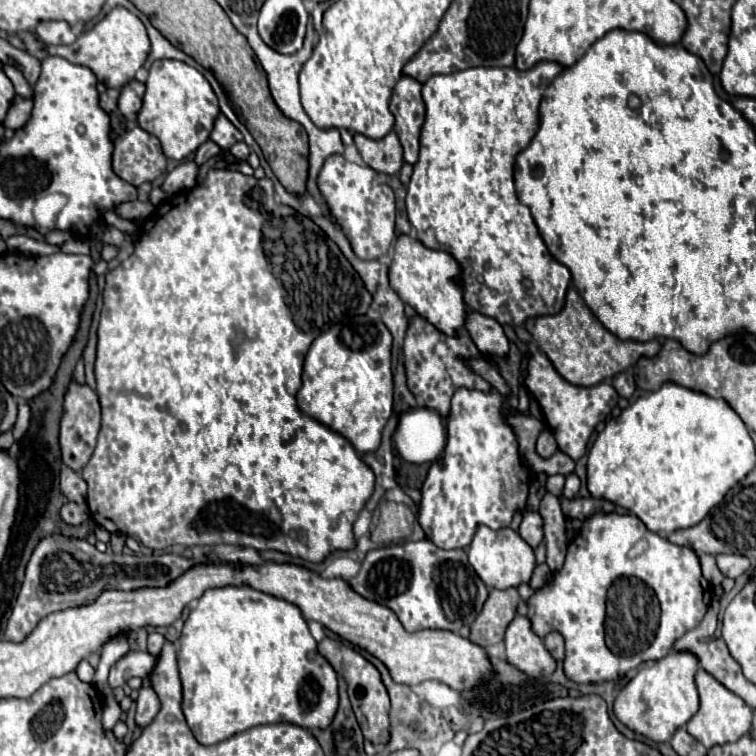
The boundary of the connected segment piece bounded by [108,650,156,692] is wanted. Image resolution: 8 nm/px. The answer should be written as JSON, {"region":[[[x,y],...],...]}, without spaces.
{"region":[[[140,650],[128,652],[124,658],[116,662],[116,666],[112,666],[108,674],[108,690],[112,692],[114,688],[126,684],[126,680],[132,676],[140,676],[140,678],[148,676],[154,664],[156,664],[156,658],[148,652],[140,652]]]}

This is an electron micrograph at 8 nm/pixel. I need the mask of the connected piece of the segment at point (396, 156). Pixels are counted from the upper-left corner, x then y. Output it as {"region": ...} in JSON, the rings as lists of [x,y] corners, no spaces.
{"region":[[[390,132],[388,136],[380,138],[380,140],[372,140],[364,134],[354,134],[354,144],[356,144],[364,164],[374,168],[376,172],[384,172],[384,174],[400,172],[404,158],[402,158],[400,140],[394,132]]]}

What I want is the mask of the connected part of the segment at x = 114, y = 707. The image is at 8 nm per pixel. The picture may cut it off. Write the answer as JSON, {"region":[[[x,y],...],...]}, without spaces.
{"region":[[[110,696],[104,704],[104,714],[102,714],[102,728],[104,732],[110,732],[114,728],[114,724],[120,718],[120,704],[114,700],[114,696]]]}

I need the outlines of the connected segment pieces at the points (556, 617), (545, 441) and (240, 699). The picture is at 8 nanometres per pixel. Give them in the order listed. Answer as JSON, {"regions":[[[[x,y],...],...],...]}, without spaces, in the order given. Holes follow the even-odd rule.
{"regions":[[[[598,512],[582,524],[578,536],[570,542],[564,566],[558,572],[554,572],[552,578],[526,600],[526,604],[528,604],[528,620],[532,624],[534,634],[544,638],[550,632],[560,632],[564,636],[564,644],[566,644],[564,674],[572,682],[584,684],[584,682],[616,680],[618,676],[624,676],[626,672],[640,666],[640,662],[664,658],[672,650],[672,644],[678,638],[682,638],[686,630],[694,628],[704,618],[710,604],[710,586],[702,576],[698,556],[690,548],[676,546],[668,542],[668,538],[650,532],[634,514],[620,516],[620,514]],[[621,576],[644,578],[644,583],[652,590],[656,590],[656,598],[660,598],[660,630],[656,630],[656,642],[652,642],[652,646],[647,650],[629,658],[616,658],[616,654],[610,652],[605,642],[607,590],[612,582]]],[[[548,430],[540,432],[540,436],[538,436],[538,440],[536,440],[536,454],[538,454],[540,458],[550,458],[556,450],[558,450],[558,446],[556,446],[554,436],[552,436]]],[[[246,584],[210,588],[200,596],[198,606],[190,610],[182,628],[178,668],[184,690],[184,716],[196,740],[204,746],[260,724],[290,722],[308,730],[328,728],[338,710],[338,676],[316,650],[316,640],[300,608]]]]}

